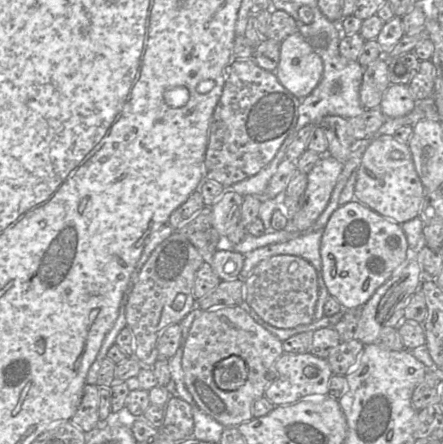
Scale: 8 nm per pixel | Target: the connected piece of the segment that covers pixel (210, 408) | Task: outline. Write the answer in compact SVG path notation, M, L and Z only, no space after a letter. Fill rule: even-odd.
M231 306L203 311L192 322L188 336L183 344L181 365L184 372L184 383L201 411L224 427L237 427L253 418L252 406L256 400L264 397L266 386L270 380L270 370L283 353L282 341L259 325L243 307ZM229 356L240 357L247 367L247 378L244 384L234 391L220 389L213 379L215 365Z

